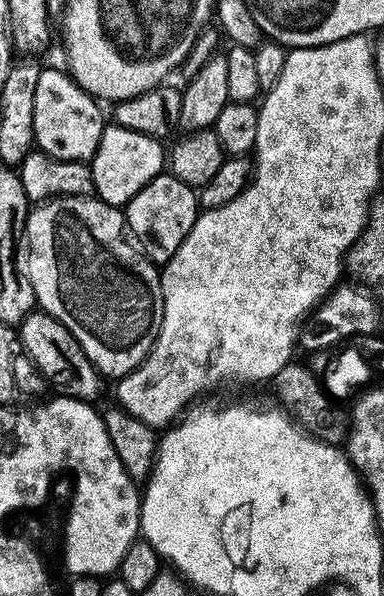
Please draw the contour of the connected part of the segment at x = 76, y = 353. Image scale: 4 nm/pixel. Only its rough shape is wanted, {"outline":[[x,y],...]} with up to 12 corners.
{"outline":[[31,311],[21,352],[63,397],[97,402],[104,378],[72,331]]}

